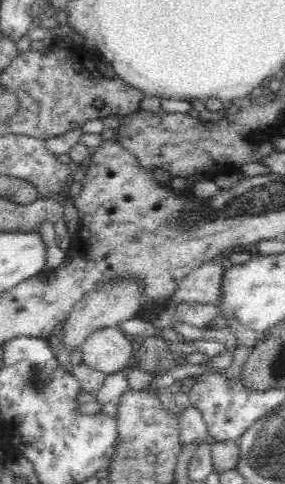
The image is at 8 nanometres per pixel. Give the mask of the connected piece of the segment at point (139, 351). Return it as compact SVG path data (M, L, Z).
M153 336L134 340L134 346L131 368L137 367L156 375L188 363L187 354L176 354L171 344L163 337Z

